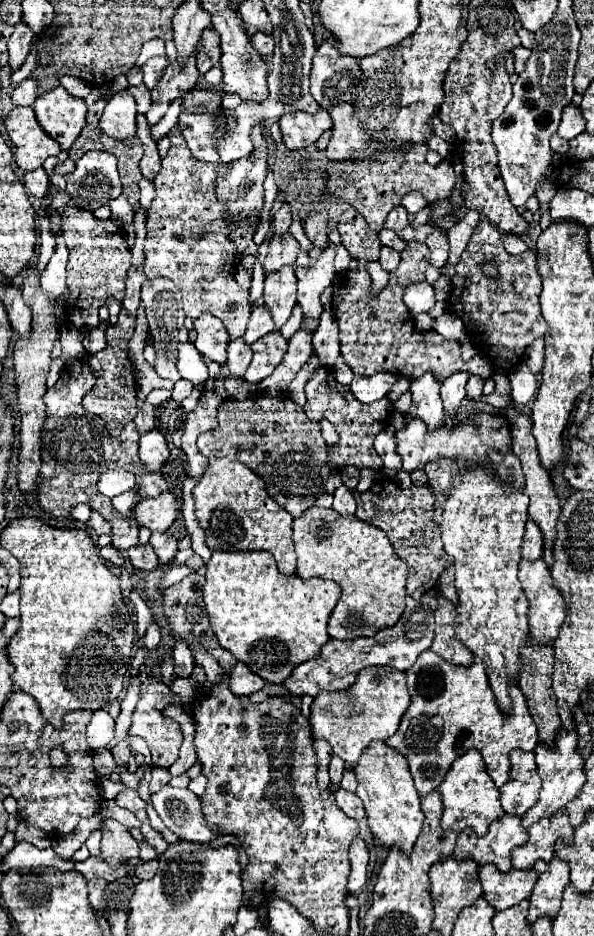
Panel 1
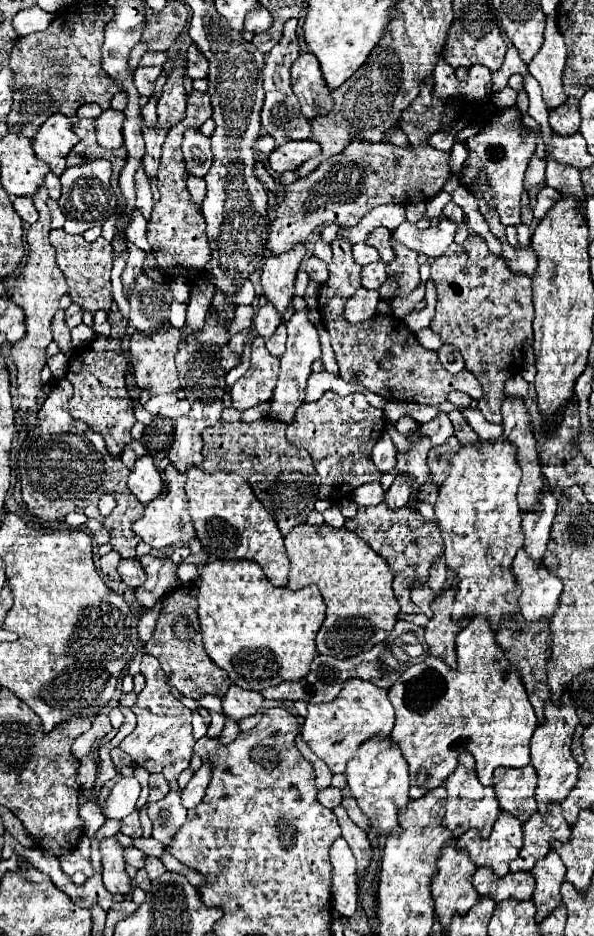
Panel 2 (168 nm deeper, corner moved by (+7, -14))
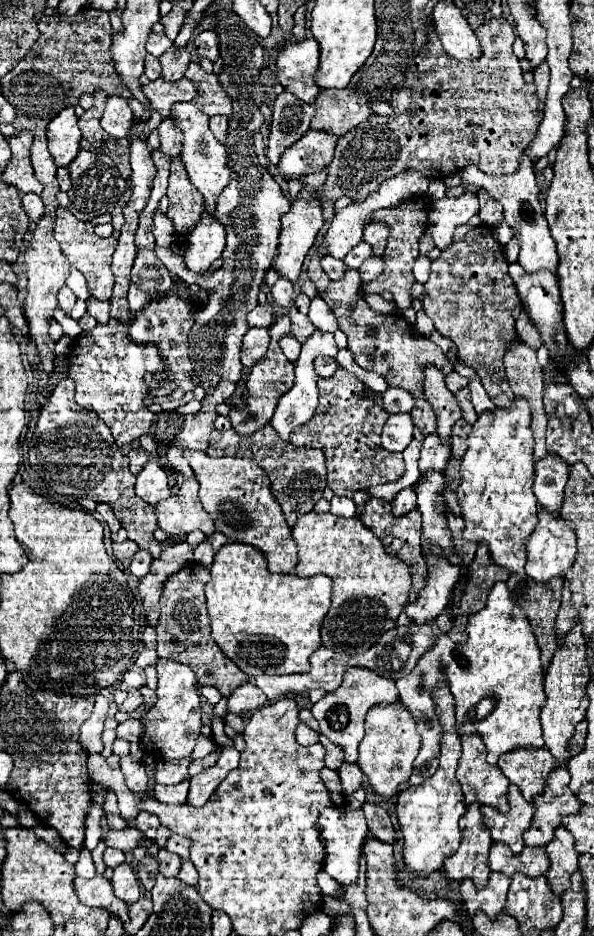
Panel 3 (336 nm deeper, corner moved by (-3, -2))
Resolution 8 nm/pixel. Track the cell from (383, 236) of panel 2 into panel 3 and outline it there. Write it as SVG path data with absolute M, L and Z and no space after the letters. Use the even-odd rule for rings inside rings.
M371 222L363 232L363 240L373 246L375 256L383 256L387 238L389 238L389 226L385 226L385 222Z

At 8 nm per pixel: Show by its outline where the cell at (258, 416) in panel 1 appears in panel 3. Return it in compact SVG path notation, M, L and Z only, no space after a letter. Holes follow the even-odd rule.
M271 422L253 434L235 434L233 428L227 432L213 430L211 444L205 452L209 456L241 456L241 458L255 460L267 472L271 480L271 492L275 500L281 504L287 524L291 528L295 526L301 514L313 510L313 506L321 500L323 490L327 486L327 466L325 466L323 452L315 448L293 446L291 442L283 442L281 436L277 436L277 430L273 430Z

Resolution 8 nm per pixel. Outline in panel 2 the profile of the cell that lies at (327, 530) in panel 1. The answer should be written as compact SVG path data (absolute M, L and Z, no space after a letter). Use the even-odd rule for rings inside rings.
M299 524L285 536L285 552L291 560L289 588L299 590L307 586L319 586L327 604L327 618L317 632L317 652L351 658L365 650L371 650L377 642L385 640L385 634L393 630L399 614L399 604L393 594L393 572L389 564L371 550L355 532L347 528L333 528L327 524L311 526ZM351 622L365 622L367 626Z

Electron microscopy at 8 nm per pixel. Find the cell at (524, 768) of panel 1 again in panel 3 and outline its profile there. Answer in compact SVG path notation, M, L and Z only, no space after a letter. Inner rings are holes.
M533 748L503 754L497 766L503 770L509 782L523 792L525 800L533 802L533 798L545 788L549 774L557 768L557 762L547 748Z

